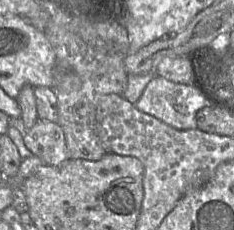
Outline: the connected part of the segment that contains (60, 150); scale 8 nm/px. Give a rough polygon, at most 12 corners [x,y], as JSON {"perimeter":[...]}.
{"perimeter":[[38,119],[23,141],[44,164],[69,159],[57,122]]}

